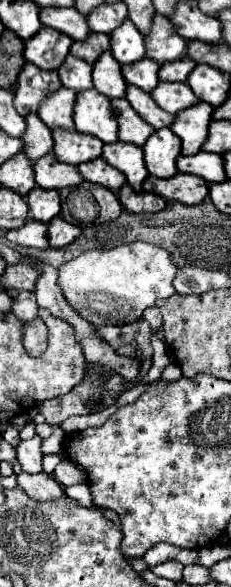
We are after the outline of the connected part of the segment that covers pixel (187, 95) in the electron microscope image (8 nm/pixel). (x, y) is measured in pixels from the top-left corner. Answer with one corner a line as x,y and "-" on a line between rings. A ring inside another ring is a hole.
159,82
157,88
151,92
151,96
169,114
177,114
177,112
181,112
189,106
195,106
199,102
187,84

